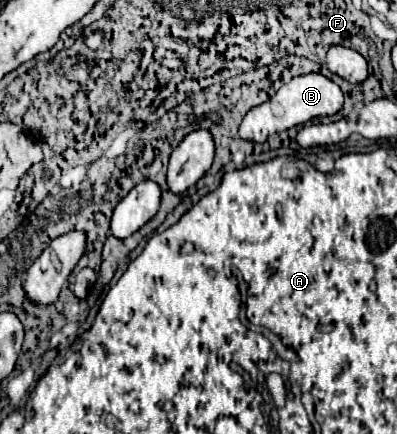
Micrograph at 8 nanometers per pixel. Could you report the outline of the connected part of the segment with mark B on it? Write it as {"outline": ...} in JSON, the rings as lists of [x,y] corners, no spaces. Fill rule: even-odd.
{"outline":[[[318,73],[300,75],[300,77],[294,77],[290,83],[286,83],[270,101],[266,101],[246,113],[246,117],[240,125],[240,137],[244,141],[264,143],[268,139],[268,135],[274,131],[286,131],[294,125],[304,125],[316,117],[336,115],[342,109],[342,103],[344,103],[344,97],[336,83],[332,83],[330,79],[326,79],[324,75],[318,75]]]}

